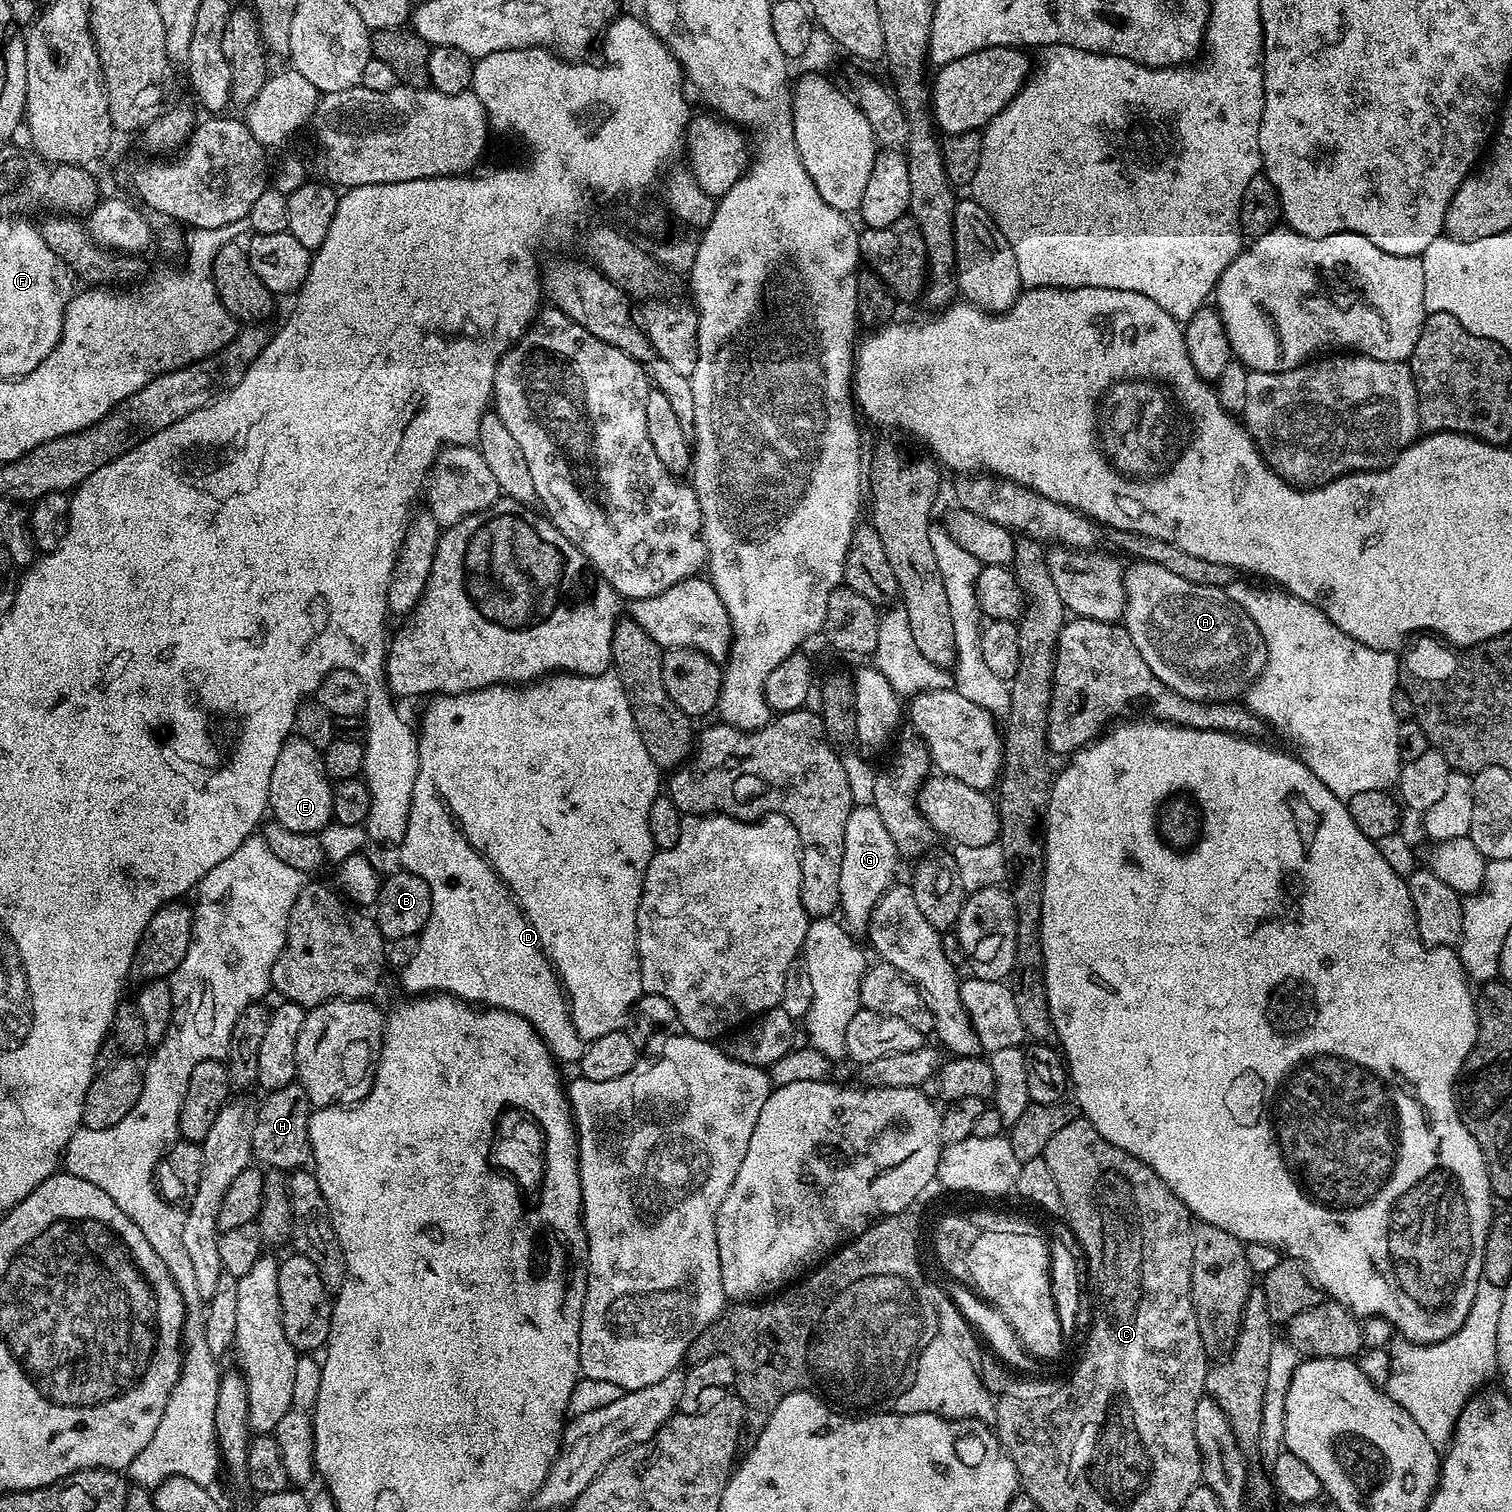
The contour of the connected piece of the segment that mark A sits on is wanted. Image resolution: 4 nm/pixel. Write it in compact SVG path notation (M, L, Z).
M1147 562L1133 565L1124 574L1126 606L1122 623L1130 638L1134 638L1138 654L1146 658L1146 666L1150 666L1154 676L1181 697L1207 704L1239 701L1253 682L1264 674L1268 661L1264 639L1250 614L1238 607L1223 588L1186 582L1186 578L1178 578L1178 574L1166 570L1166 566Z

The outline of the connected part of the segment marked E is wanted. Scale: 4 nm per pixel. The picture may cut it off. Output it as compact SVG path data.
M293 735L285 742L278 762L274 762L274 774L270 774L270 794L268 795L268 806L270 816L275 823L286 826L286 830L295 832L306 832L319 834L333 823L332 819L332 785L333 781L328 779L326 766L321 749L310 746L301 736Z

